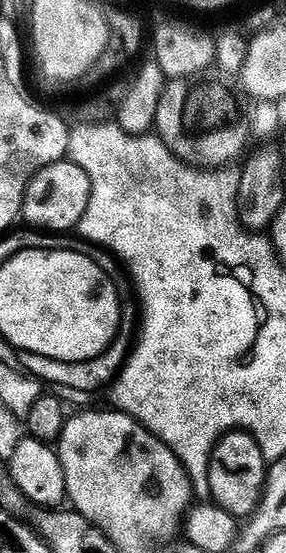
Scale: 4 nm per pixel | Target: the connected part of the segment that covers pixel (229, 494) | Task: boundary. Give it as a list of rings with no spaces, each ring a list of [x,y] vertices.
[[[230,431],[220,439],[211,454],[207,491],[215,498],[212,499],[214,506],[236,517],[249,517],[263,500],[268,470],[267,458],[261,453],[261,445],[257,445],[255,438],[247,431]]]

